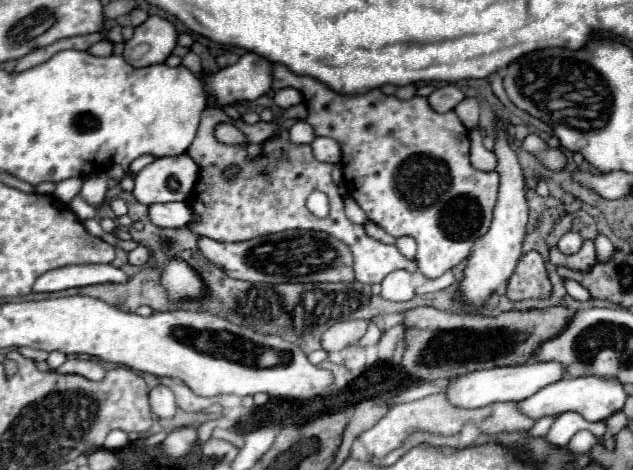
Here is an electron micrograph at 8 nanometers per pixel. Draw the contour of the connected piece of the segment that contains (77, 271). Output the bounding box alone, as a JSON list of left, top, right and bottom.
[32,265,126,293]

